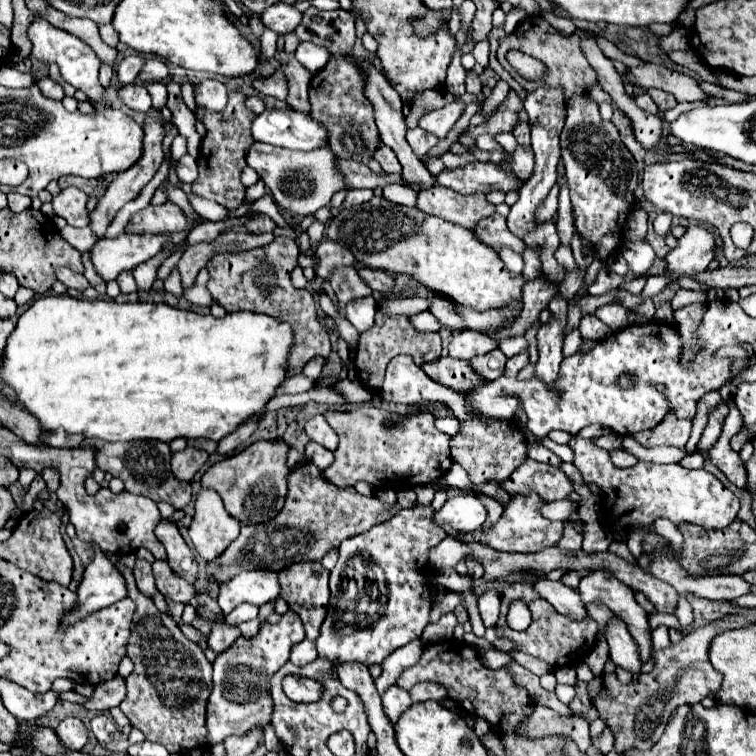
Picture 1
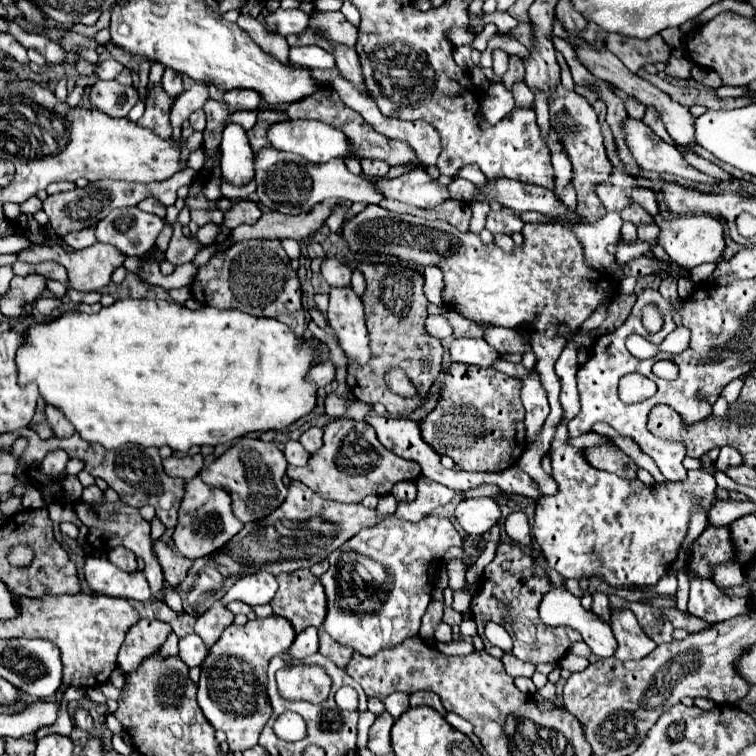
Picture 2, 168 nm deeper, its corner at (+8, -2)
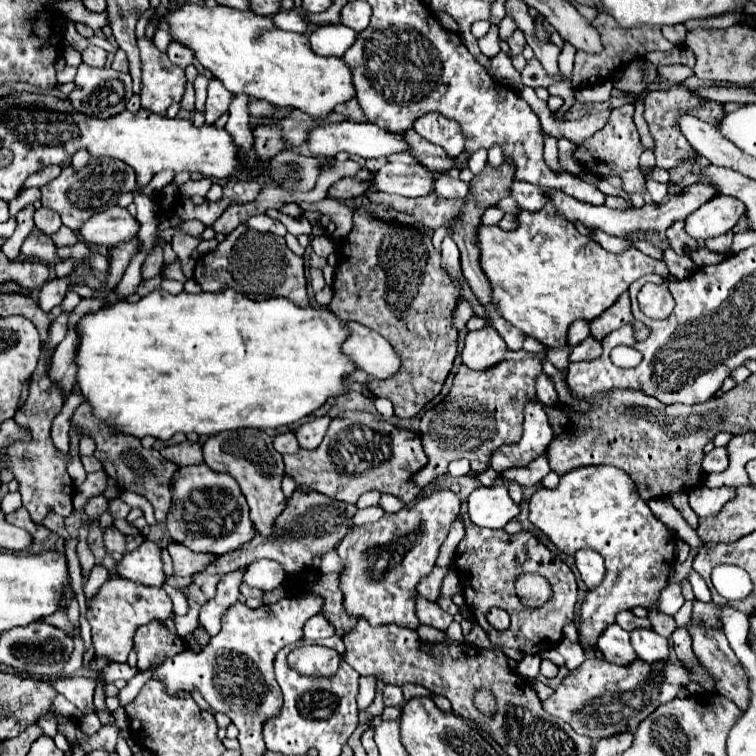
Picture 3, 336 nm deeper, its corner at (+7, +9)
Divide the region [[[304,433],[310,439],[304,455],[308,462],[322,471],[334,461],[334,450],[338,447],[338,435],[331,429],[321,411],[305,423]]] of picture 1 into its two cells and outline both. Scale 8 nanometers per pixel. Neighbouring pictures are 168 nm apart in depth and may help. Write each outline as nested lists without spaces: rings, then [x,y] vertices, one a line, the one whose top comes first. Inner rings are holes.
[[[321,411],[305,423],[304,433],[310,441],[321,444],[325,449],[334,451],[338,447],[338,435],[331,429]]]
[[[309,441],[304,455],[308,462],[311,462],[314,466],[318,466],[322,471],[329,468],[334,461],[334,451],[325,449],[324,446],[317,444],[317,442]]]

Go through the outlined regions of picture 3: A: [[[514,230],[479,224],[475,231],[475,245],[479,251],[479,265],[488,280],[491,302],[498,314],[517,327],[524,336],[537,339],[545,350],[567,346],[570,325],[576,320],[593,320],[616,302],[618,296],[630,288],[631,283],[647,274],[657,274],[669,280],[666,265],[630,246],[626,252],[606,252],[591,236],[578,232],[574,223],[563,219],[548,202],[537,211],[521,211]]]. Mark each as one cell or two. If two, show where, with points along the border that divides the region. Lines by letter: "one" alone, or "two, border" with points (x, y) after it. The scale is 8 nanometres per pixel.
A: one

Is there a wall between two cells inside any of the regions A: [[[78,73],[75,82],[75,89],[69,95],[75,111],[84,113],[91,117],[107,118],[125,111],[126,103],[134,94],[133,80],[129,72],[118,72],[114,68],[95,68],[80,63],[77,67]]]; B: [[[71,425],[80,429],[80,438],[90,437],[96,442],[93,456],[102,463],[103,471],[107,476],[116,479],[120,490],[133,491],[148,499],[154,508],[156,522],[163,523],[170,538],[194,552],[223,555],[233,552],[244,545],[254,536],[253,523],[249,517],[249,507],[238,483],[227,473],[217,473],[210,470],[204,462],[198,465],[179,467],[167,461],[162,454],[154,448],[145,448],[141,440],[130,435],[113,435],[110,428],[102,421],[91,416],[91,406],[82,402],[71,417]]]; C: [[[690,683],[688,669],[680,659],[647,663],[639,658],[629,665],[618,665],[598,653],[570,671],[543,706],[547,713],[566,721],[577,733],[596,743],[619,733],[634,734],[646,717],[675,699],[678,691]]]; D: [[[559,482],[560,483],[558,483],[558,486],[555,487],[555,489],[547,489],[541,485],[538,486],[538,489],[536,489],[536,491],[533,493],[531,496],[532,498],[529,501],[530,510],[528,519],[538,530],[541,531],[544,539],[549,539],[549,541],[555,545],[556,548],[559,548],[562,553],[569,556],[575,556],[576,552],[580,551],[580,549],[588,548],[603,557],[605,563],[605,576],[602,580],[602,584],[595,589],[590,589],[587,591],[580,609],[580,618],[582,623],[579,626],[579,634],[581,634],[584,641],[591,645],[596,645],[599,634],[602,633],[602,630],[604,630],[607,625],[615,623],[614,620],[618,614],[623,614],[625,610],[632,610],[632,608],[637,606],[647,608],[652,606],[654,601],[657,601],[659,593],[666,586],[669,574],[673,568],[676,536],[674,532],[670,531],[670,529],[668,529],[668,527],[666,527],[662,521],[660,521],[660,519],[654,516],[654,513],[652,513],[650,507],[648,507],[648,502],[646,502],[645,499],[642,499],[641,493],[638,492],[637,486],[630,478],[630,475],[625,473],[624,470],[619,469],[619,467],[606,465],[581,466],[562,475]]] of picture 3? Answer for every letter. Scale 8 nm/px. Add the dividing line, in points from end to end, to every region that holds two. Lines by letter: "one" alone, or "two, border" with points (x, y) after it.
A: one
B: two, border (179, 467), (171, 480), (171, 502), (164, 524)
C: one
D: one

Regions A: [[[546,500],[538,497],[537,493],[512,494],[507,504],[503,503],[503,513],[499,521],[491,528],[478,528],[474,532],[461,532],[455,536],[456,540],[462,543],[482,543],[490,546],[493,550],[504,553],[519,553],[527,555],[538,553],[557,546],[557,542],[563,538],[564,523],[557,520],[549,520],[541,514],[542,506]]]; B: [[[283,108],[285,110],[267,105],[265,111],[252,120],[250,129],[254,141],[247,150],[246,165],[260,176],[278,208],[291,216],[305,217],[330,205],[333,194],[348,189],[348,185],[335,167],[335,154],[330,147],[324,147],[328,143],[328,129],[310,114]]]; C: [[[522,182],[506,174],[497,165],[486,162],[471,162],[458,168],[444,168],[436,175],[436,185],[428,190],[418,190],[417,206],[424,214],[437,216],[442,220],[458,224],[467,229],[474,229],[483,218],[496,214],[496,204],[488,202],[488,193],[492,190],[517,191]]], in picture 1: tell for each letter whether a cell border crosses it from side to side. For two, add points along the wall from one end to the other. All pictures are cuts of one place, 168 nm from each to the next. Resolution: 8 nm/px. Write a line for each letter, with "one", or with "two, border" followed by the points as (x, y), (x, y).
A: one
B: two, border (254, 141), (302, 150), (323, 147)
C: two, border (436, 185), (444, 185), (461, 193), (487, 193)

